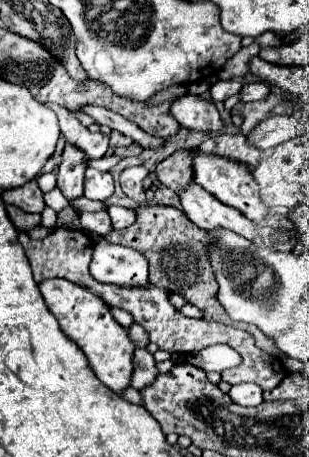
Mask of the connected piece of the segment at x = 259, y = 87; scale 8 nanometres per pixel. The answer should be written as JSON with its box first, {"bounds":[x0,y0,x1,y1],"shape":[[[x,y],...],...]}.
{"bounds":[241,82,269,100],"shape":[[[255,82],[255,84],[245,84],[241,90],[241,100],[263,100],[265,96],[269,96],[269,86],[263,82]]]}

